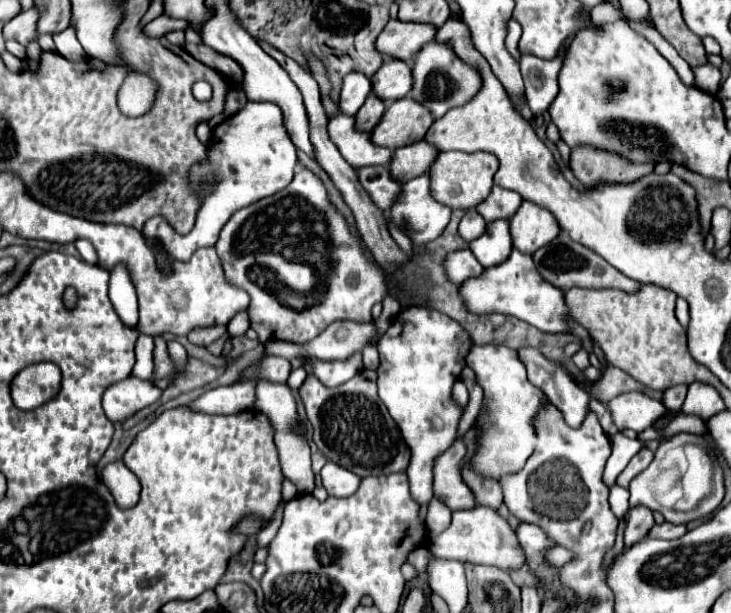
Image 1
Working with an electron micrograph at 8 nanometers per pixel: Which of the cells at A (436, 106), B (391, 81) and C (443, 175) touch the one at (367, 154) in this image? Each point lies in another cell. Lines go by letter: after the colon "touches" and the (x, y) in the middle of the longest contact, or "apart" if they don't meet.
A: apart
B: apart
C: apart

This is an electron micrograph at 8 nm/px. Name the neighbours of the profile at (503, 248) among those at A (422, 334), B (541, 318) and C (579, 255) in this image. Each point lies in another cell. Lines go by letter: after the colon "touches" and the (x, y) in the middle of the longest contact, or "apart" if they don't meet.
A: apart
B: touches (501, 262)
C: apart

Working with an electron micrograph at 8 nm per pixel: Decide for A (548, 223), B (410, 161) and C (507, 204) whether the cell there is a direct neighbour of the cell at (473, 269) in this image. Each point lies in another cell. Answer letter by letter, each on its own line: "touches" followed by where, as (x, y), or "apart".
A: apart
B: apart
C: apart

